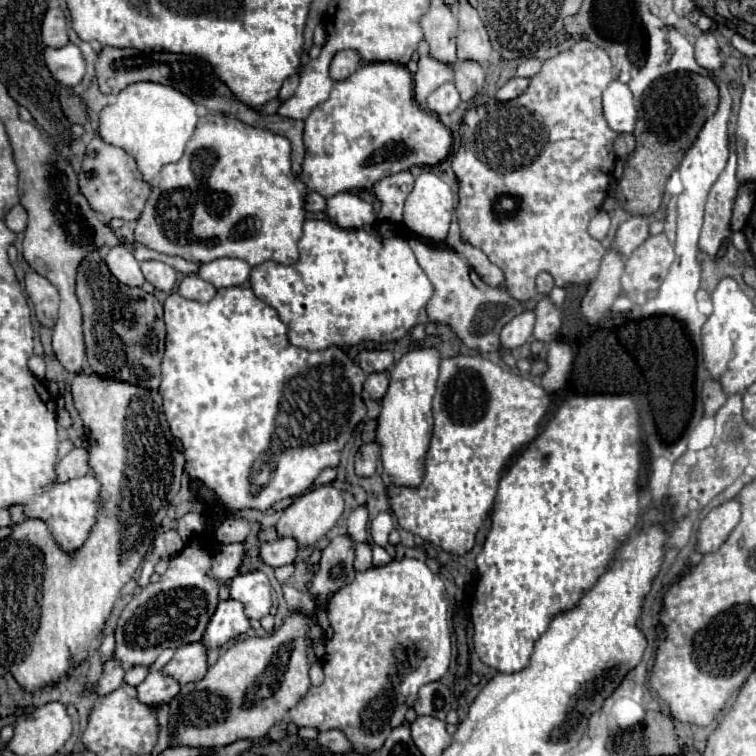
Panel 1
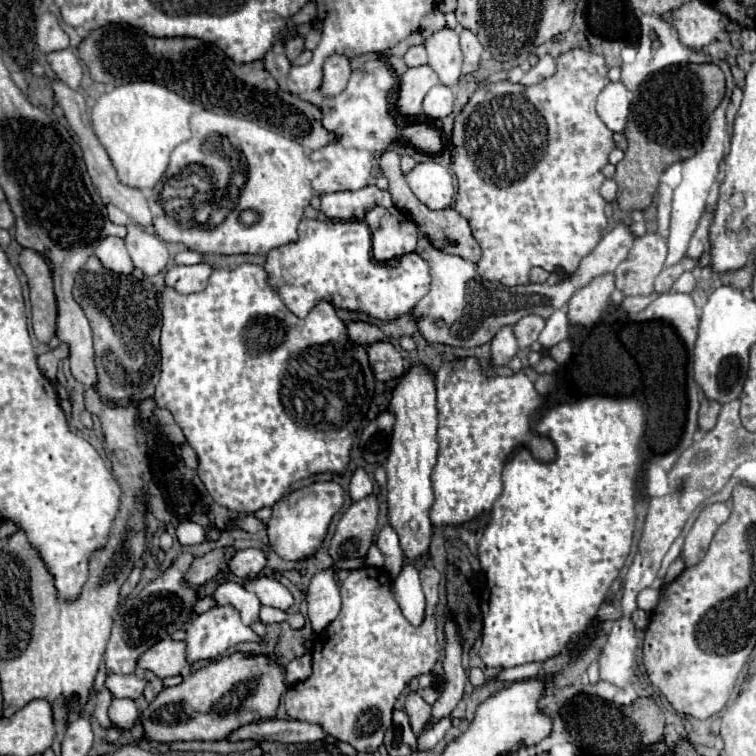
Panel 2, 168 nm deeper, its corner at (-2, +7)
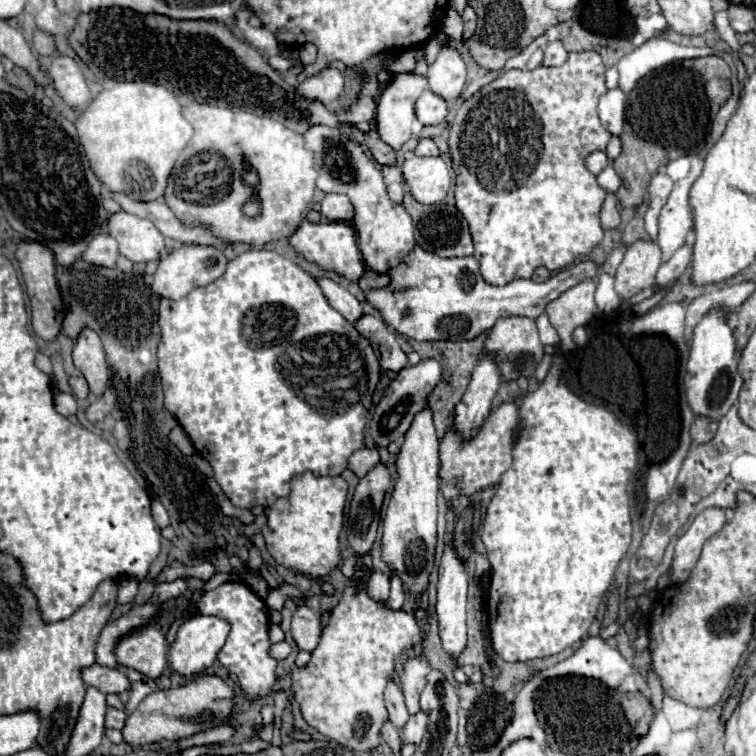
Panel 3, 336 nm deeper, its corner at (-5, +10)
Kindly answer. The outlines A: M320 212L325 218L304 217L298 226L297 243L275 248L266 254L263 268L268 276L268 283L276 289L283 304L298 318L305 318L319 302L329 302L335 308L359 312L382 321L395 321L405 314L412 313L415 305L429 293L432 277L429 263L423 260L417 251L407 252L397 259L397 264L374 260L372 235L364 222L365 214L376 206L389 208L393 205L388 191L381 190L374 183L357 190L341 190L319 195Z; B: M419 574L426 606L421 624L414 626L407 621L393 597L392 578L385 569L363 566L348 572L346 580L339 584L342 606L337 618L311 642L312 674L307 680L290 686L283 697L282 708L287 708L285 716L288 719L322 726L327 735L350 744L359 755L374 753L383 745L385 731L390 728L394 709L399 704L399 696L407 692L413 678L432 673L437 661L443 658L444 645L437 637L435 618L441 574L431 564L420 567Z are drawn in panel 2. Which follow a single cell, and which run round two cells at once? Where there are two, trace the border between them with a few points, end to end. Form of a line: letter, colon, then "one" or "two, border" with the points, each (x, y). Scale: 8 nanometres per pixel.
A: two, border (325, 218), (344, 220), (363, 221)
B: one

